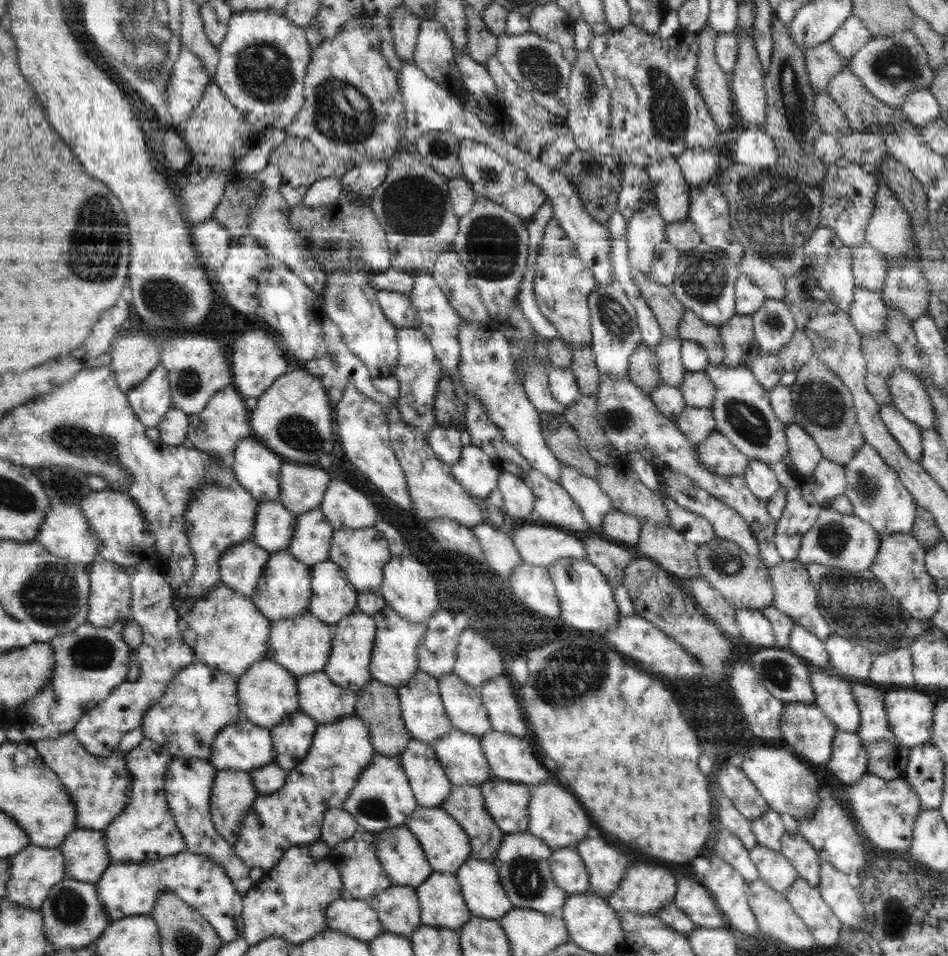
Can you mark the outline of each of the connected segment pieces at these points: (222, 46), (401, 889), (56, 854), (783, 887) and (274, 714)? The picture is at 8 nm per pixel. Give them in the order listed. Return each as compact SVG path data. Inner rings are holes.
M270 9L234 12L224 38L218 46L219 61L212 78L224 96L241 112L256 132L264 133L273 128L285 128L299 116L304 104L303 86L307 66L311 61L311 48L305 29L295 25L285 15Z
M391 884L386 890L376 894L369 902L377 912L378 920L384 931L408 938L421 925L421 908L415 887Z
M29 844L18 852L9 862L9 879L6 885L6 898L32 910L41 910L44 899L49 895L49 890L62 880L68 878L65 871L65 858L59 848L41 848Z
M757 844L749 850L749 857L758 870L759 878L778 892L784 894L798 877L790 861L779 850Z
M264 658L251 664L248 670L236 679L238 710L241 717L268 731L280 724L289 714L298 711L297 677L281 664Z

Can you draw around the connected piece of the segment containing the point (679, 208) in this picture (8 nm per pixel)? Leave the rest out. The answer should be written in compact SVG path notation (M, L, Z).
M675 158L651 161L646 167L653 185L655 204L667 223L687 218L690 204L690 186Z

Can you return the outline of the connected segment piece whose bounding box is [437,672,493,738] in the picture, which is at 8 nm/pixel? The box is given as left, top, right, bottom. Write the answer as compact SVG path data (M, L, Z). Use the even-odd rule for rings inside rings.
M453 672L437 681L452 729L478 738L493 730L477 688L470 686Z

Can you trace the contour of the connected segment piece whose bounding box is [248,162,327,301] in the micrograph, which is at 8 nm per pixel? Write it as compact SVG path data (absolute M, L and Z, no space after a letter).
M269 162L263 170L256 172L254 176L263 184L263 191L249 216L248 226L250 226L250 234L274 258L278 258L280 262L284 262L284 265L291 272L297 274L306 283L306 286L309 286L308 288L316 294L319 300L323 301L327 274L323 270L320 270L318 262L312 258L310 250L306 248L306 238L300 236L300 233L296 233L290 228L289 214L291 210L289 204L284 200L282 193L279 191L281 183L279 168Z

